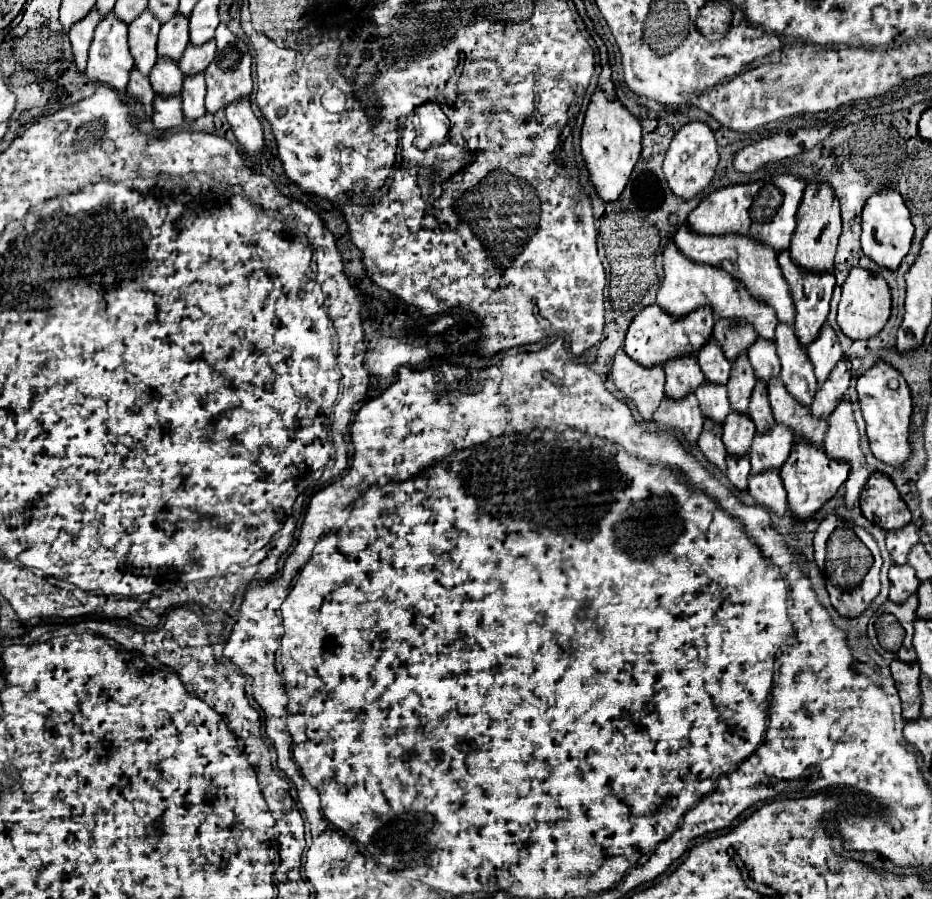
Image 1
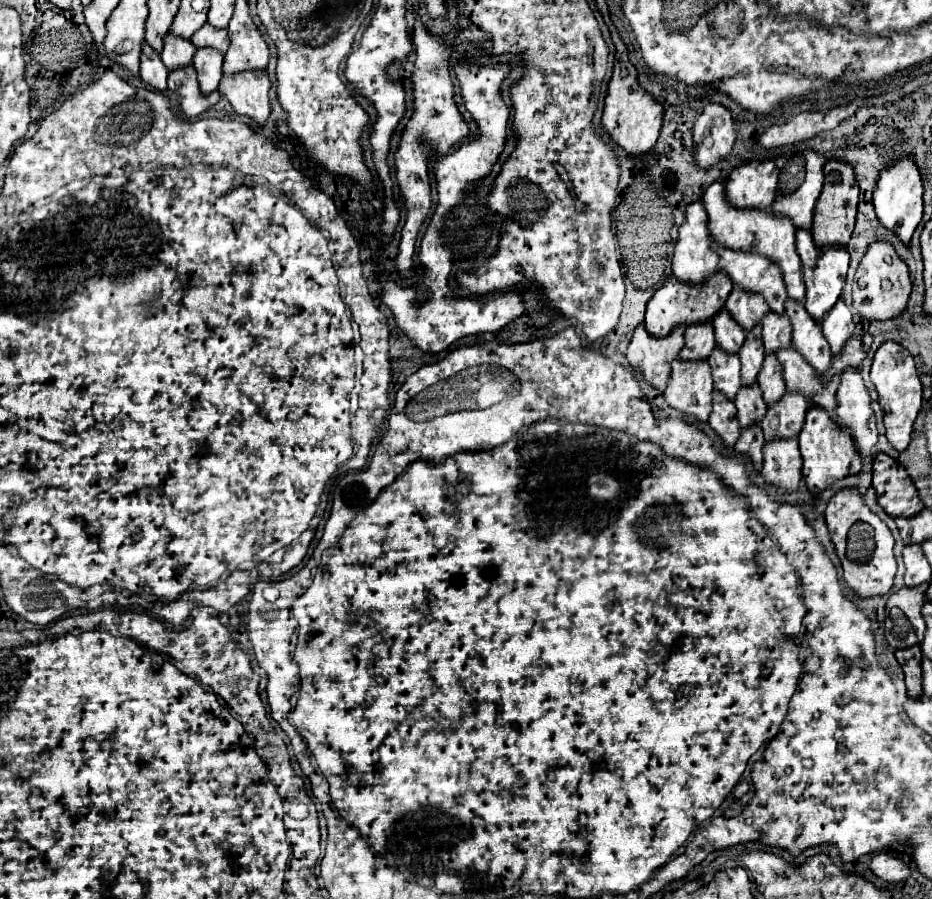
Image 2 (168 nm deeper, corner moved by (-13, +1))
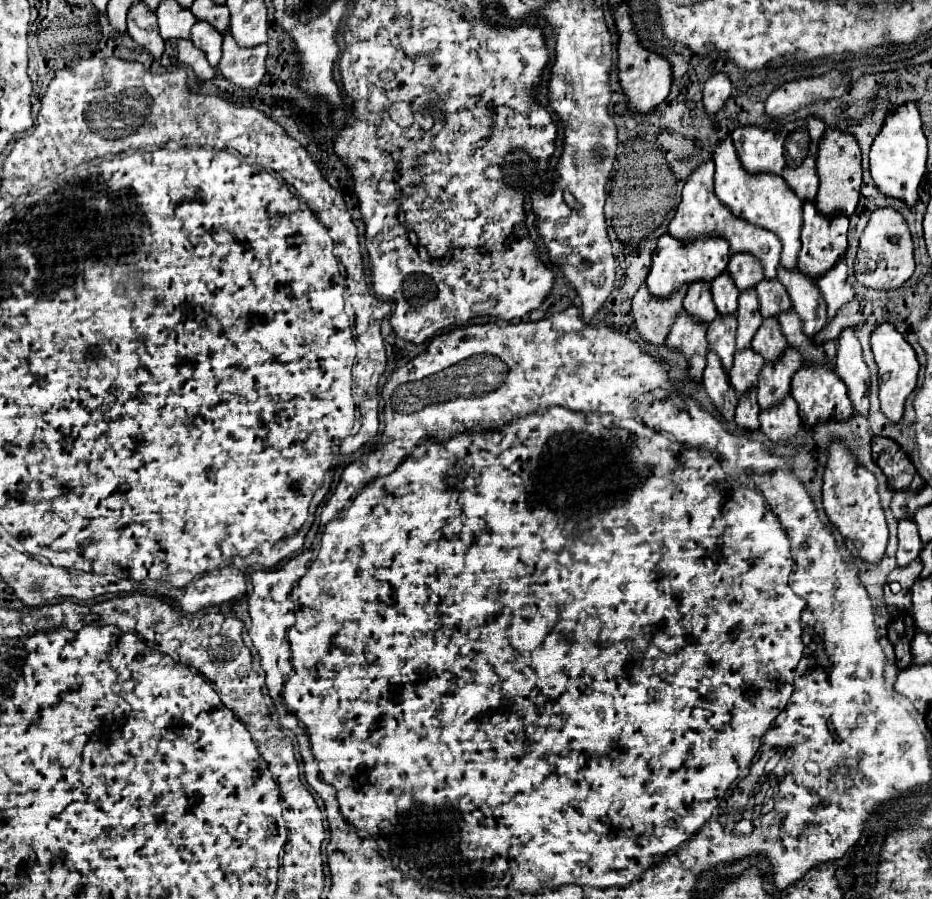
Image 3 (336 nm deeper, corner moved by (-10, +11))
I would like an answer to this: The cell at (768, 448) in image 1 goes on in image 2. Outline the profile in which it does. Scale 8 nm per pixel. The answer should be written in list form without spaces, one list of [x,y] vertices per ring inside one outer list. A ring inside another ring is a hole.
[[[786,393],[780,403],[768,407],[766,417],[760,427],[764,431],[764,439],[792,439],[800,435],[800,427],[804,425],[808,411],[808,401],[800,393]]]

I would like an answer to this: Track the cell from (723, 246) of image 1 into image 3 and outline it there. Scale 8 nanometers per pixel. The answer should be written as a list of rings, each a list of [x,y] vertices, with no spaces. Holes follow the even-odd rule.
[[[731,137],[721,141],[721,145],[717,145],[717,149],[713,151],[713,161],[715,161],[715,195],[719,197],[719,201],[723,205],[727,205],[733,215],[779,235],[779,239],[783,243],[781,263],[787,269],[795,269],[797,267],[797,249],[801,249],[799,231],[801,231],[803,201],[793,193],[793,189],[789,189],[789,185],[785,185],[783,177],[777,177],[773,173],[769,173],[769,175],[767,173],[765,175],[747,173],[737,157]]]

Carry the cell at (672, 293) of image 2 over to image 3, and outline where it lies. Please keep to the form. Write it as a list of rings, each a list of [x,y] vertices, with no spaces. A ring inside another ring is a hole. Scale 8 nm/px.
[[[669,233],[661,235],[651,259],[651,271],[647,275],[647,287],[657,297],[667,297],[683,283],[693,281],[713,281],[727,269],[729,261],[729,245],[721,241],[721,237],[701,237],[701,241],[693,241],[693,245],[681,245],[681,241],[673,241]]]

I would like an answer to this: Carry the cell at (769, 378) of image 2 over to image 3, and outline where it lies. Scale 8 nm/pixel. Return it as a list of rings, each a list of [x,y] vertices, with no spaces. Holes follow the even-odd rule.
[[[777,317],[763,319],[761,327],[757,329],[757,333],[751,341],[751,347],[757,353],[761,353],[765,361],[775,361],[783,353],[783,349],[787,347],[787,341],[785,341],[785,335],[781,333]]]

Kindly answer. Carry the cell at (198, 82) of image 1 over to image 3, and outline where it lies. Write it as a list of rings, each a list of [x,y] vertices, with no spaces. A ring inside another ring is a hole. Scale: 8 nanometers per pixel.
[[[197,21],[191,29],[191,41],[195,43],[195,47],[199,47],[201,51],[207,53],[209,65],[217,67],[217,63],[221,59],[223,35],[217,33],[217,29],[213,29],[207,21]]]

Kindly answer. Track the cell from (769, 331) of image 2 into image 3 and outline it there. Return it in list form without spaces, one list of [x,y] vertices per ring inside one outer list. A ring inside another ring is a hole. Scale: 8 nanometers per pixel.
[[[773,279],[773,281],[759,281],[755,285],[757,295],[759,295],[759,303],[761,303],[761,315],[763,317],[775,317],[781,311],[791,309],[791,301],[789,301],[789,293],[783,289],[781,281]]]

